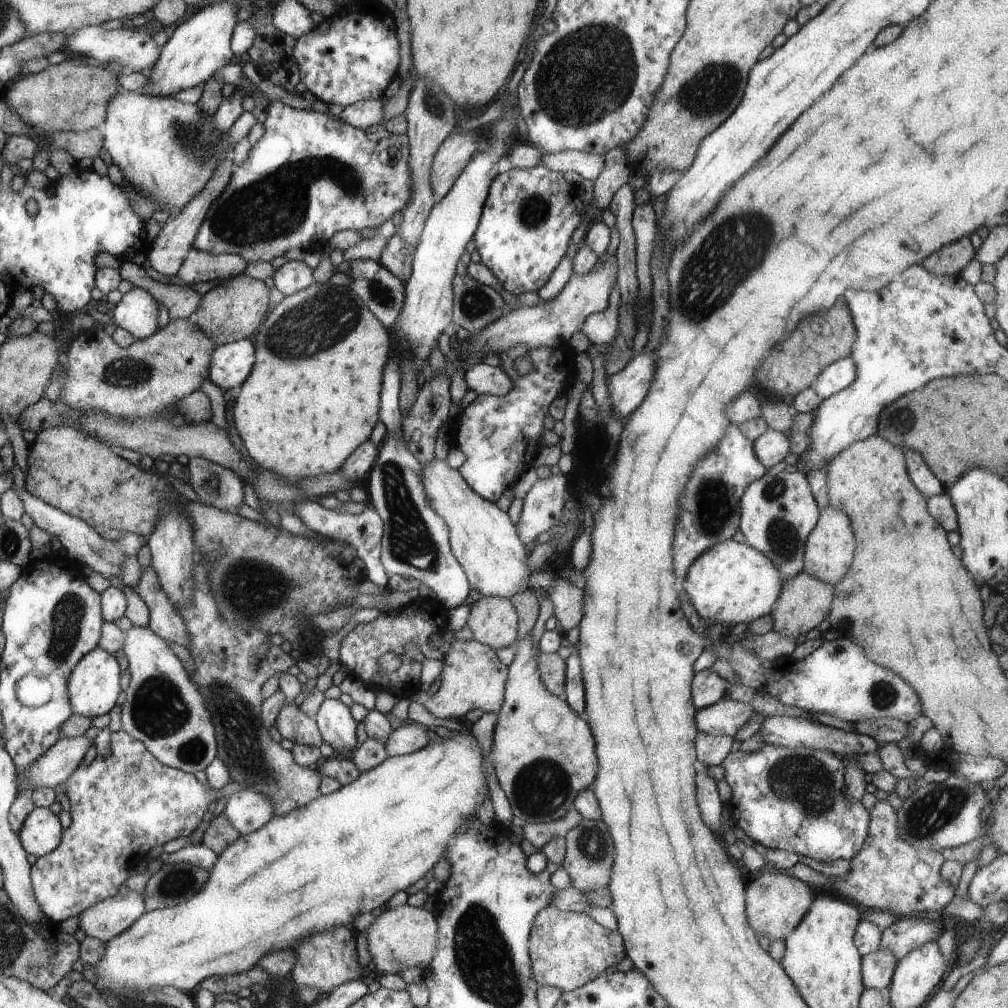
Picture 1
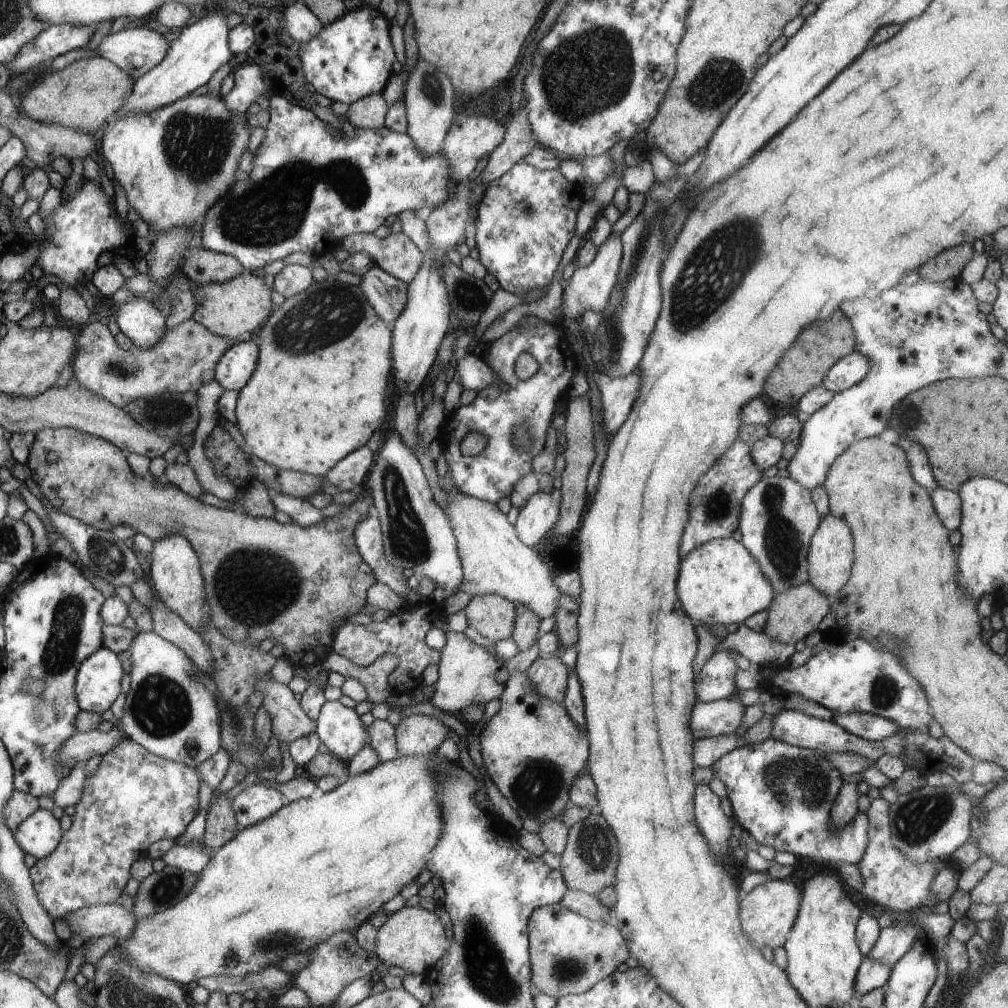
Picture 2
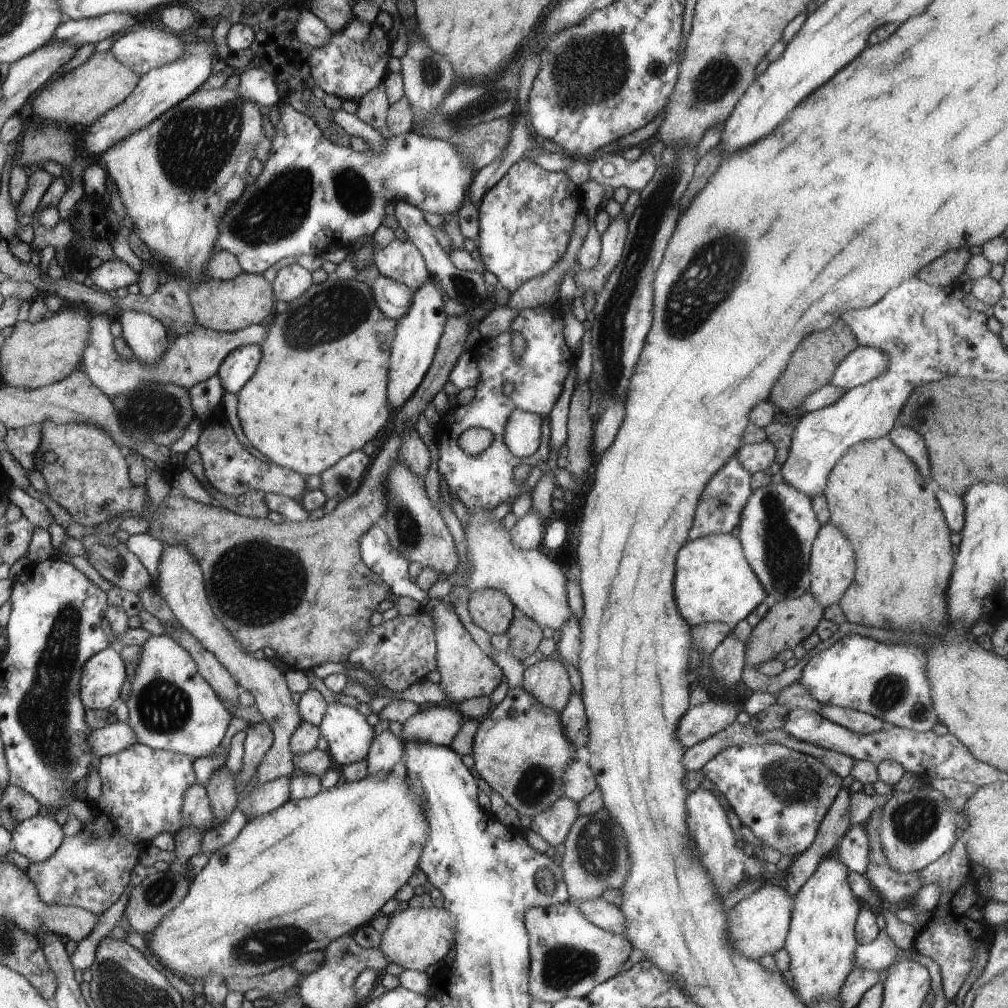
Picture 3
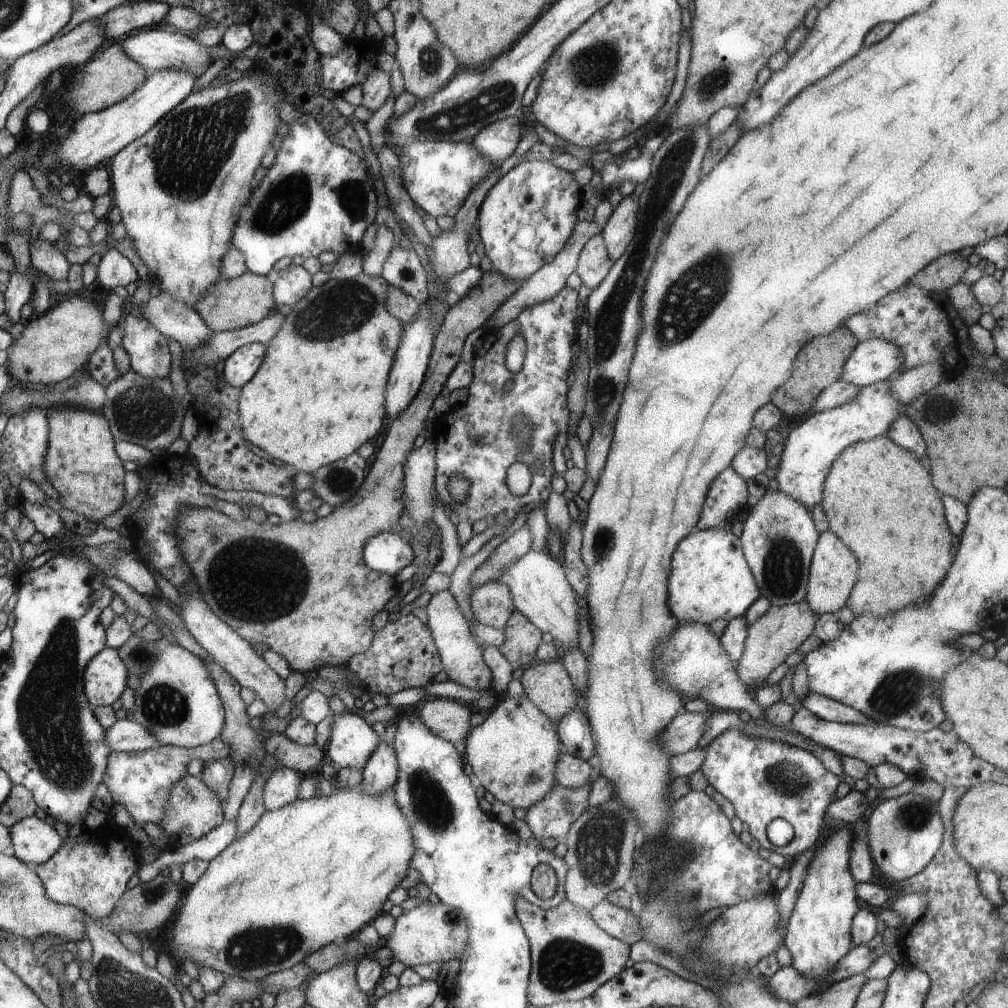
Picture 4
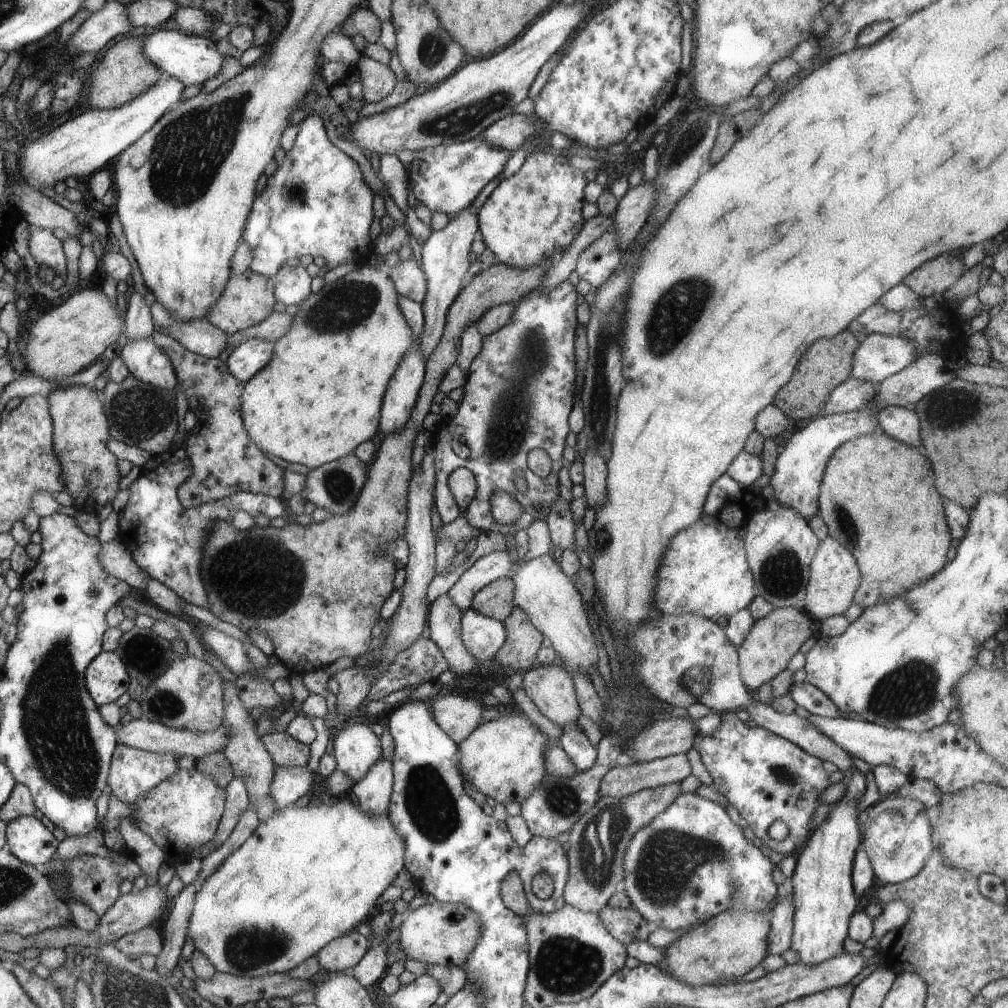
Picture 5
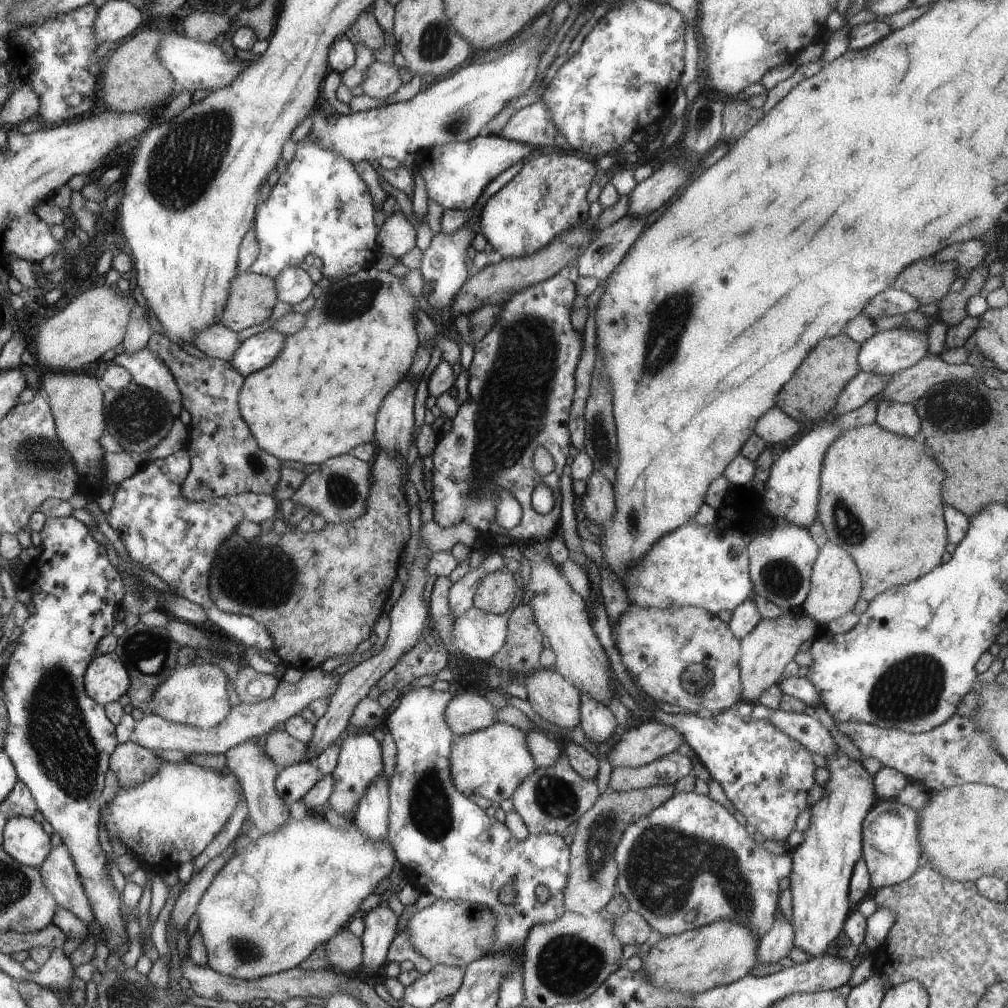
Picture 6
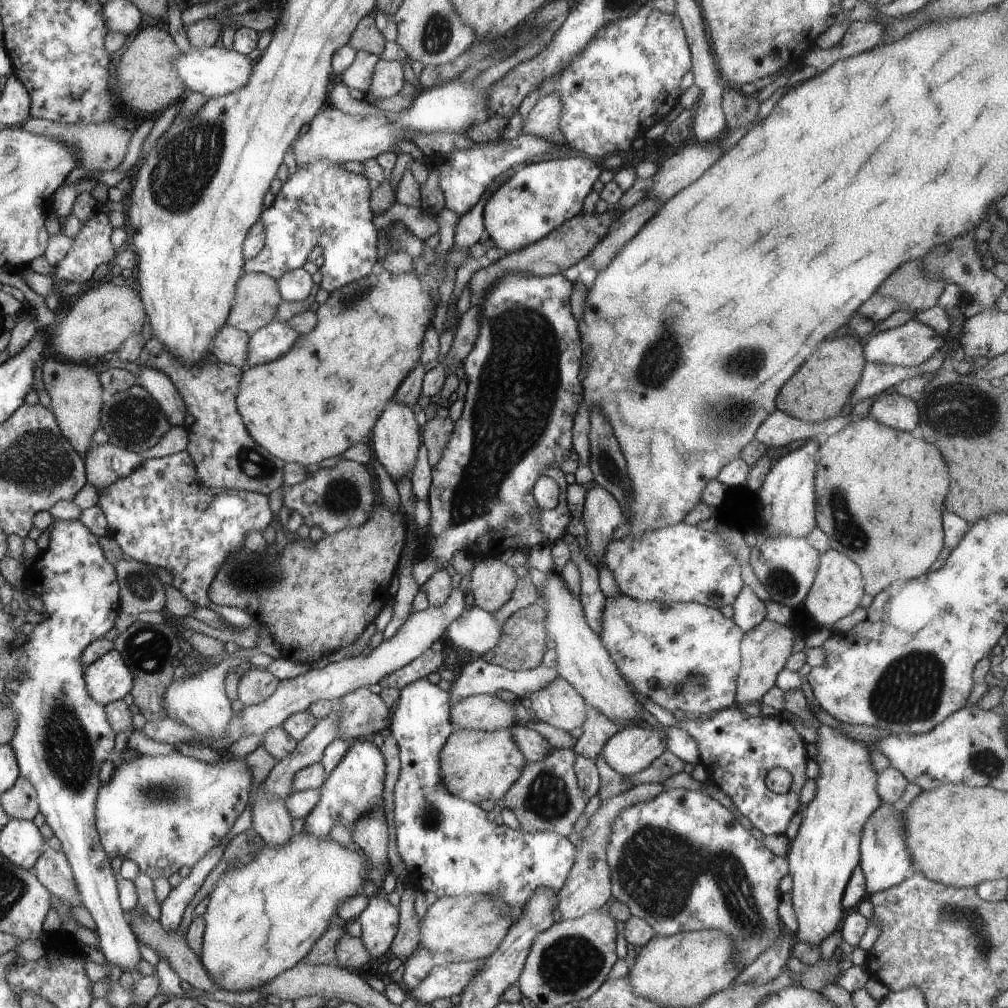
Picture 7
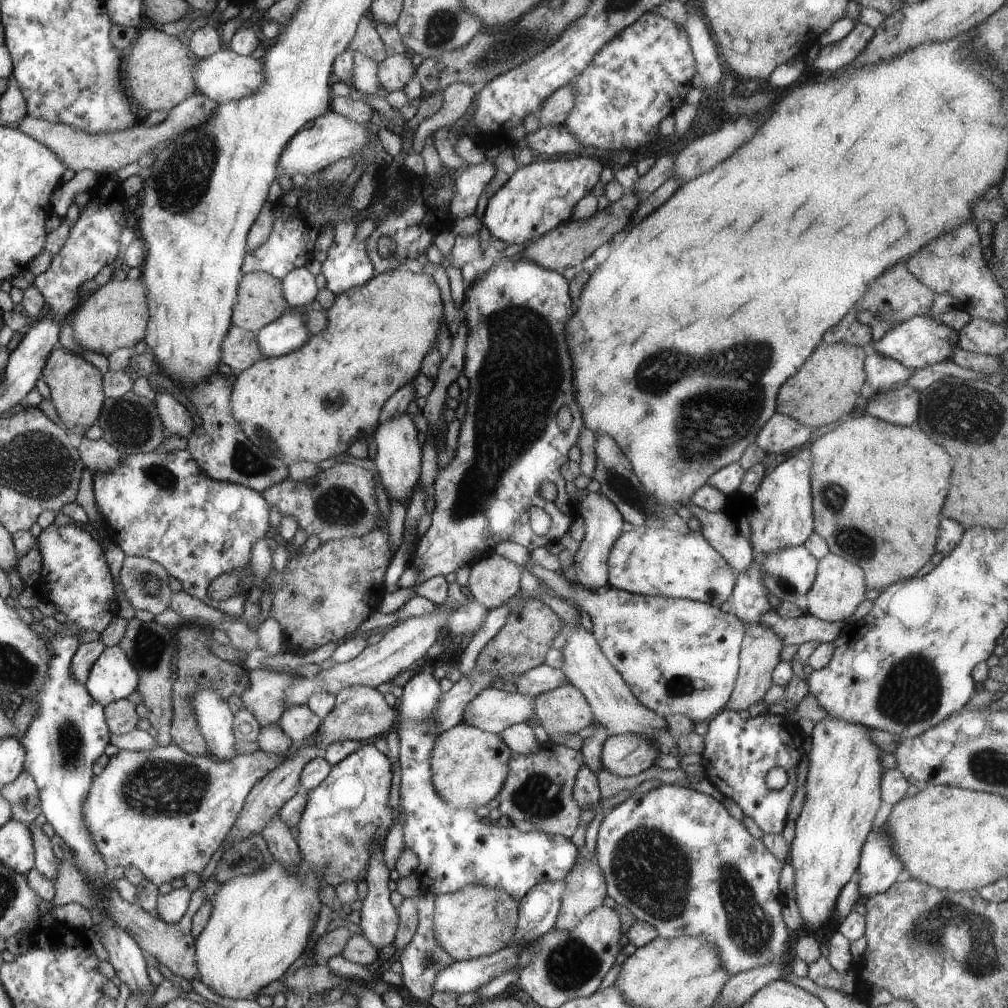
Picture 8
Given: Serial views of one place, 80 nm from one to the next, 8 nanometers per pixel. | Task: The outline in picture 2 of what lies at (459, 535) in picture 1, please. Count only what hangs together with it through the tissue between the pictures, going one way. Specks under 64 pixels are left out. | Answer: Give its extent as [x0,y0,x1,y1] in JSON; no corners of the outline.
[446,489,563,620]

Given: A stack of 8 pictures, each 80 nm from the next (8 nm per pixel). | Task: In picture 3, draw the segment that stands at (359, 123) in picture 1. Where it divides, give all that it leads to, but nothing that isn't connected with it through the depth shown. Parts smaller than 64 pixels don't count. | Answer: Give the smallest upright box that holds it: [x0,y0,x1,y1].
[354,84,392,136]

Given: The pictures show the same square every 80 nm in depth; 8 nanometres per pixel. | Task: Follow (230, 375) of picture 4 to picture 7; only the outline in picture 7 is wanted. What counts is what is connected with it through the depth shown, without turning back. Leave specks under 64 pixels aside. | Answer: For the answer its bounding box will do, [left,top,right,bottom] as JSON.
[247,320,300,366]

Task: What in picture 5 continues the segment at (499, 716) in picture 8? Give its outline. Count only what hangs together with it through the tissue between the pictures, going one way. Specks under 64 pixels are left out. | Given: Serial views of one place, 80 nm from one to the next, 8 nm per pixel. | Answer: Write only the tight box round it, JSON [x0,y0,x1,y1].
[430,693,486,745]

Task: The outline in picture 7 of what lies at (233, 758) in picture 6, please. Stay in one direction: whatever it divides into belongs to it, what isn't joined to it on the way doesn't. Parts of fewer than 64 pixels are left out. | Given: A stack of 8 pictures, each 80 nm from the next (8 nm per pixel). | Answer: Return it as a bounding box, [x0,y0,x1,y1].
[252,783,293,847]

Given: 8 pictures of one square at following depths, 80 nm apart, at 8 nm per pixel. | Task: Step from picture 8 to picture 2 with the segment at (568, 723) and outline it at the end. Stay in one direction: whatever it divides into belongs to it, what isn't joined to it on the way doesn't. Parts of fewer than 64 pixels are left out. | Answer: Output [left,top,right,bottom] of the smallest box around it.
[525,654,569,704]

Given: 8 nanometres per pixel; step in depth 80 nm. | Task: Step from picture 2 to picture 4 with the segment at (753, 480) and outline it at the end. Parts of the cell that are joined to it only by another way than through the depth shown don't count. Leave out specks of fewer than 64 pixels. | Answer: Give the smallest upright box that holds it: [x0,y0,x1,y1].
[697,466,751,529]

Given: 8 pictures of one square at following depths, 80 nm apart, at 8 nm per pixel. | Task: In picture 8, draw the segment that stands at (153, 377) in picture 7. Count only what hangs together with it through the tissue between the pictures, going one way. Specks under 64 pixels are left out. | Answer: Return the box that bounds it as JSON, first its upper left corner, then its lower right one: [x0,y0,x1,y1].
[156,392,196,440]

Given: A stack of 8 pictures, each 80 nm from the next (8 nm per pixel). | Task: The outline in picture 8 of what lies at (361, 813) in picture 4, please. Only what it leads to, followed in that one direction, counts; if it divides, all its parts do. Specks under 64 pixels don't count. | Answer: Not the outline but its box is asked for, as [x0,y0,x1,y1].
[194,858,326,999]

